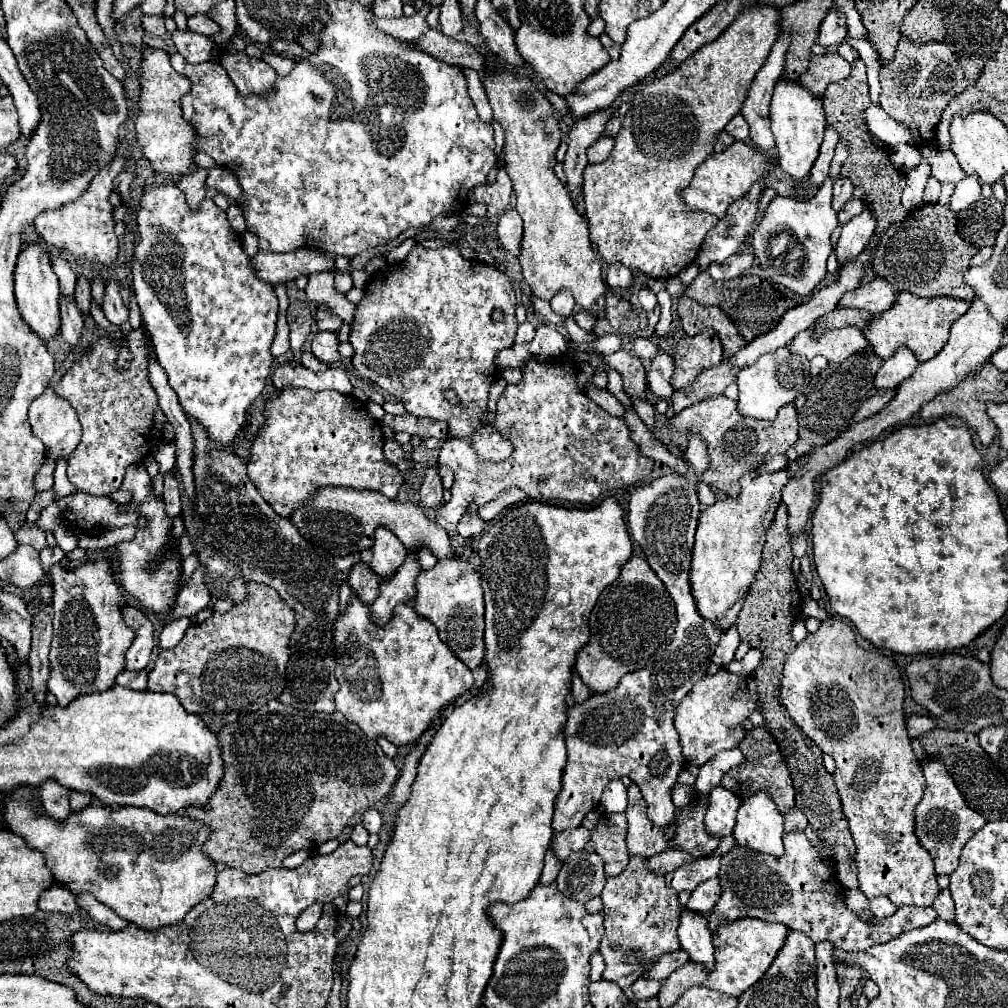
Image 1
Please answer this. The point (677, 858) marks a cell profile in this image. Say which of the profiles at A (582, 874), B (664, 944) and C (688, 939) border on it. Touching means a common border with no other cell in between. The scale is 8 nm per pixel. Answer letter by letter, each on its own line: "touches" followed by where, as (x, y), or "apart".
A: apart
B: touches (651, 870)
C: apart

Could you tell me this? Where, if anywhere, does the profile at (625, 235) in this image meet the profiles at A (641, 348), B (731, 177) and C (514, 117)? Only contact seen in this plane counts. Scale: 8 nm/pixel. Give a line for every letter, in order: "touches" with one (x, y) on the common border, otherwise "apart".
A: apart
B: touches (689, 184)
C: touches (590, 238)

